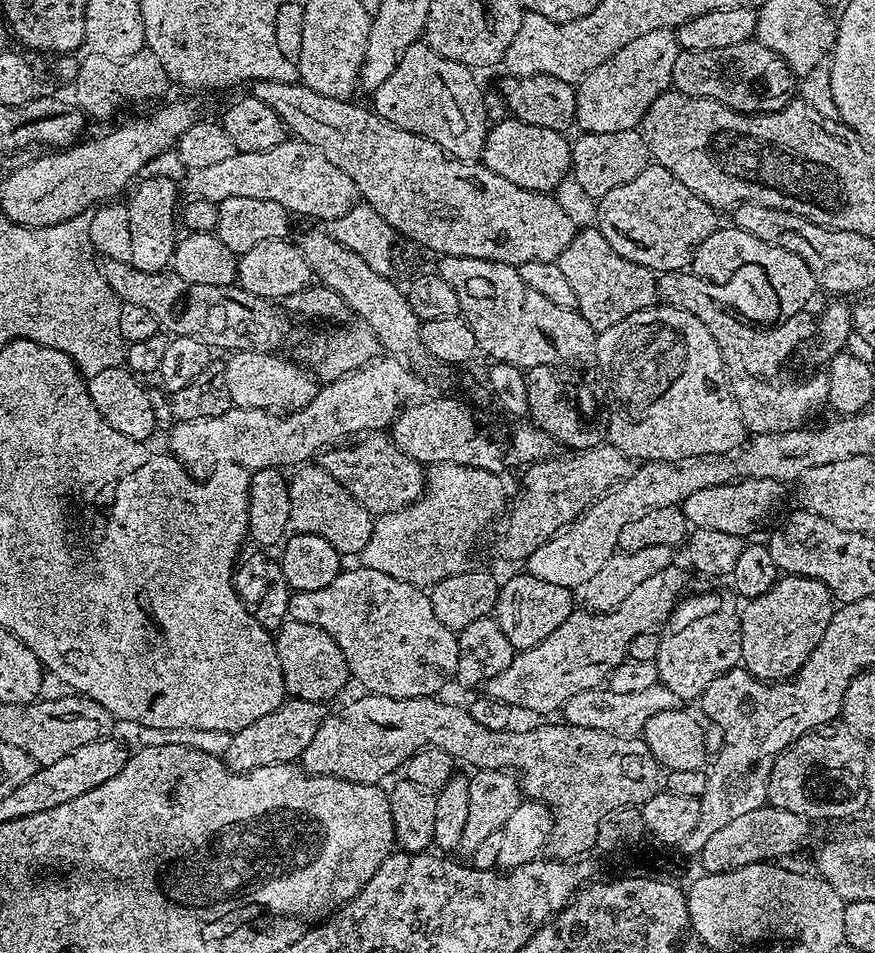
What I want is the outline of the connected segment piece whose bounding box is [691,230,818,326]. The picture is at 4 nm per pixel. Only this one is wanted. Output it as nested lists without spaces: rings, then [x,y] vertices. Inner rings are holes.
[[[713,232],[710,238],[706,238],[706,242],[702,242],[702,246],[698,246],[691,263],[695,275],[701,281],[713,280],[716,284],[734,279],[740,271],[750,266],[757,266],[756,296],[742,301],[739,311],[757,326],[787,325],[787,320],[792,320],[795,316],[797,318],[803,313],[818,291],[817,282],[806,267],[806,262],[802,262],[802,258],[794,258],[794,254],[778,250],[778,246],[766,246],[746,234],[737,232]]]

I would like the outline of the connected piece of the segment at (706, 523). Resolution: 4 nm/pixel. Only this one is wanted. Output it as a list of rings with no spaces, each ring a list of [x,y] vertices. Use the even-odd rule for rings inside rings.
[[[769,476],[743,477],[726,484],[715,484],[698,490],[686,500],[682,505],[685,521],[695,529],[719,530],[742,537],[753,535],[783,498],[783,487],[781,481]]]

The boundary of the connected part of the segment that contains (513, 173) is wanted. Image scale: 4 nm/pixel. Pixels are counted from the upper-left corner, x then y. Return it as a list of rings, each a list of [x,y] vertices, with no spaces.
[[[493,123],[493,128],[483,133],[480,137],[480,149],[478,150],[478,158],[476,164],[482,170],[486,170],[486,174],[494,174],[494,178],[498,178],[502,182],[506,182],[506,186],[514,186],[518,190],[526,190],[527,192],[543,192],[551,193],[552,187],[566,176],[566,144],[562,139],[559,140],[555,136],[552,128],[527,128],[526,126],[514,126],[513,124]]]

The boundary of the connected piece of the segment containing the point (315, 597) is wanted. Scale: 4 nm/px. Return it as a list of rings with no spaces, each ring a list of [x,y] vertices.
[[[351,571],[339,576],[328,592],[299,597],[292,605],[295,623],[305,624],[310,630],[328,636],[330,642],[338,646],[342,658],[346,658],[351,683],[361,684],[365,693],[399,700],[443,693],[440,691],[460,676],[462,650],[459,635],[434,614],[431,595],[423,588],[403,584],[377,572]]]

